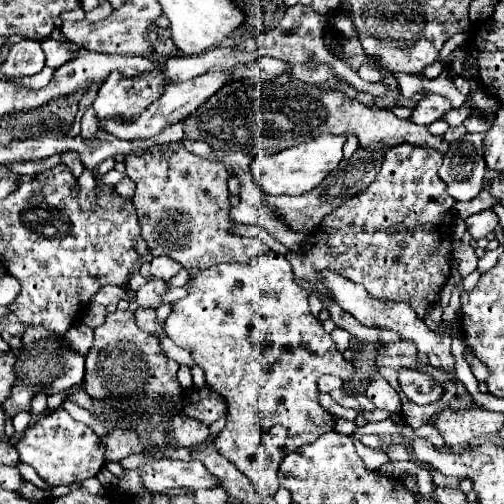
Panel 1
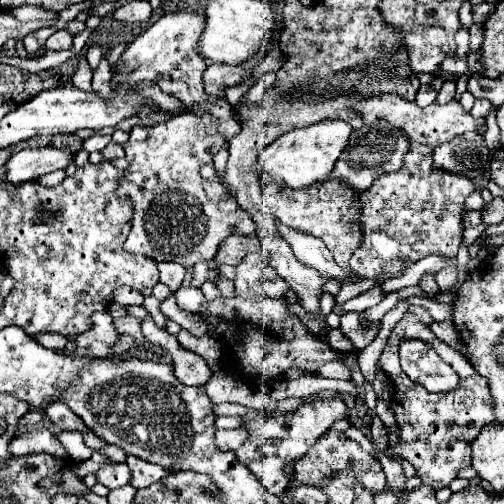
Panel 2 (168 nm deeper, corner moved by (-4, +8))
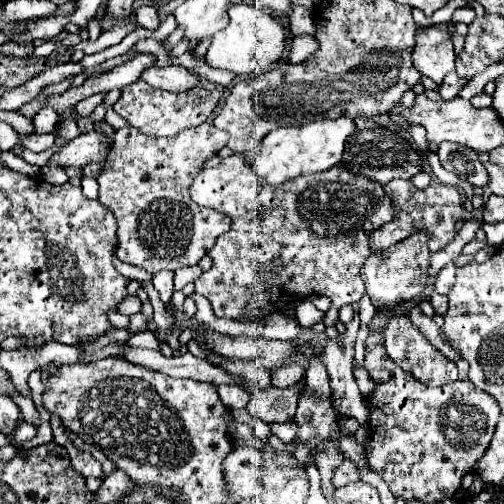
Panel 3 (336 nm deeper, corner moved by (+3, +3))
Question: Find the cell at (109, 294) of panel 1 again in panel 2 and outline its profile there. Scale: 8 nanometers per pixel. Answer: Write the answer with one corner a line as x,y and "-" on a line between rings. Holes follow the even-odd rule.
120,286
116,288
114,292
114,302
118,304
124,304
124,306
130,306
130,304
142,304
144,296
140,290
134,290
134,288
128,288
128,286

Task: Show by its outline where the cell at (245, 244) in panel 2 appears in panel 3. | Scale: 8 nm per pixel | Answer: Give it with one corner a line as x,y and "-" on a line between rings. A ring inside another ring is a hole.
239,153
223,159
215,169
203,169
191,185
191,199
215,211
229,213
233,219
233,229
221,235
207,253
213,259
213,267
195,279
195,293
209,299
215,317
227,319
251,317
253,321
259,321
265,315
297,305
297,301
309,299
313,295
325,295
331,299
331,307
325,313
323,323
333,325
339,317
339,307
359,301
365,293
359,269
371,255
369,235
381,225
389,223
395,215
393,203
383,185
369,181
369,177
357,177
357,173
349,173
343,163
325,173
295,177
293,181
277,187
261,181
257,171
247,165
245,157

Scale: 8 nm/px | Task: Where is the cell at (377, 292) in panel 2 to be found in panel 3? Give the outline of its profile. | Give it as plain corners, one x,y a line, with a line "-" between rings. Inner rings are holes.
309,299
298,301
295,309
299,324
305,328
323,321
325,316
325,312
318,310

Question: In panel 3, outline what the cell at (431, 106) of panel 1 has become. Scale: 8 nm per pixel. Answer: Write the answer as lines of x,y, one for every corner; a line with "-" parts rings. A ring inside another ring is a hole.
447,73
445,75
445,81
439,85
439,95
445,99
445,101
451,101
453,97
457,97
457,93
461,91
461,87
465,85
467,81
463,77
459,77
457,73

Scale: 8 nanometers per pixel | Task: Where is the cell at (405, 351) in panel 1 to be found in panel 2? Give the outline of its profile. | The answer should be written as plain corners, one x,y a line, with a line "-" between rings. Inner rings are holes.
404,314
404,318
396,324
394,332
390,334
388,342
396,342
392,348
386,348
380,364
384,372
392,380
392,396
390,396
390,408
396,416
396,422
400,426
400,440
402,444
394,448
394,454
400,458
406,458
414,468
416,474
422,478
426,486
432,488
446,488
456,478
456,472
470,466
470,442
480,434
480,430
494,422
492,414
492,398
488,390
488,382
470,366
470,362
462,362
460,370
460,384
454,392
446,394
430,394
420,384
414,384
408,376
404,376
404,370
398,362
398,346
404,338
422,338
424,342
432,344
439,356
445,362
460,363
460,351
441,342
430,332
428,326
424,326
414,314

